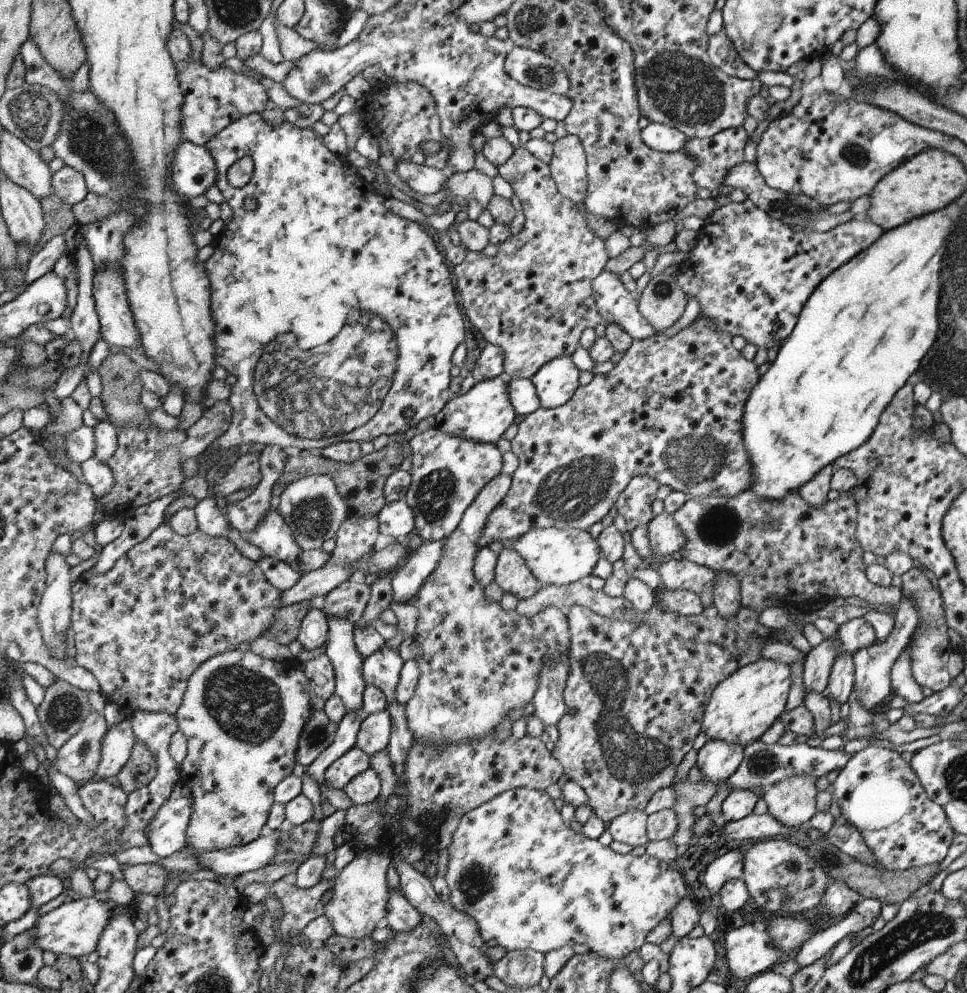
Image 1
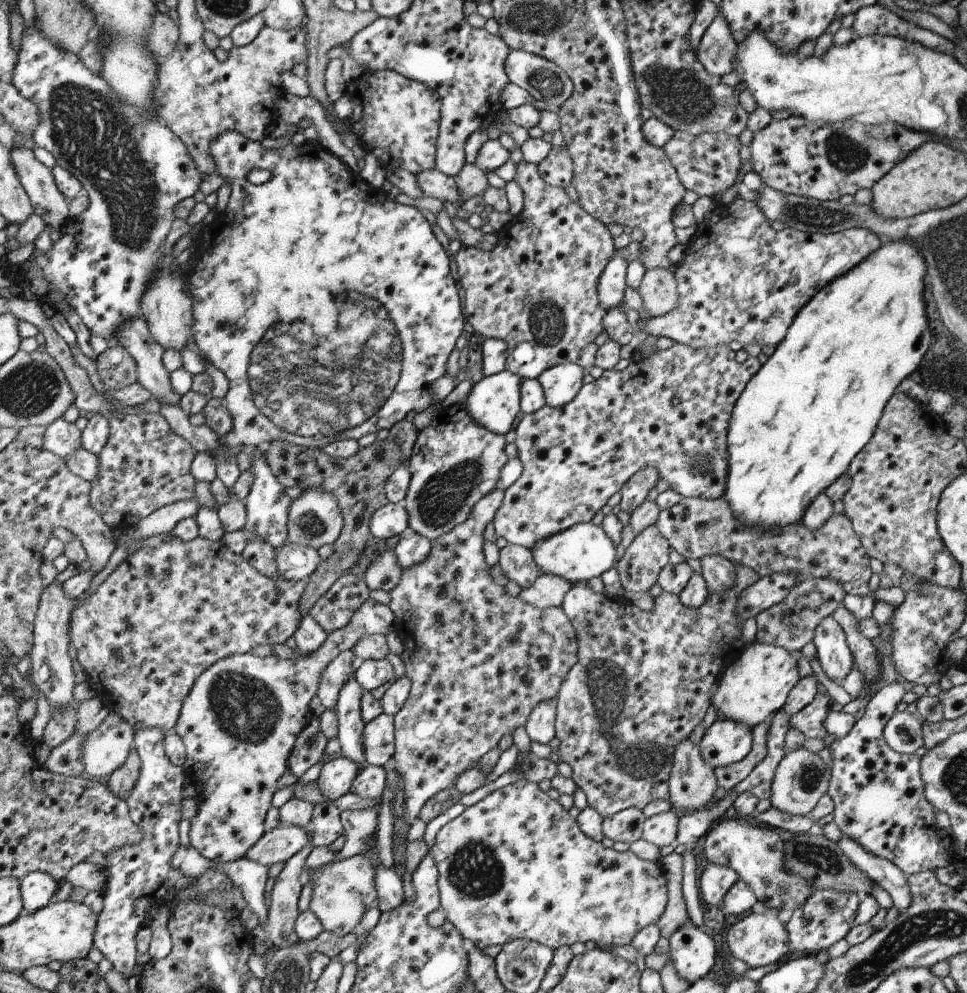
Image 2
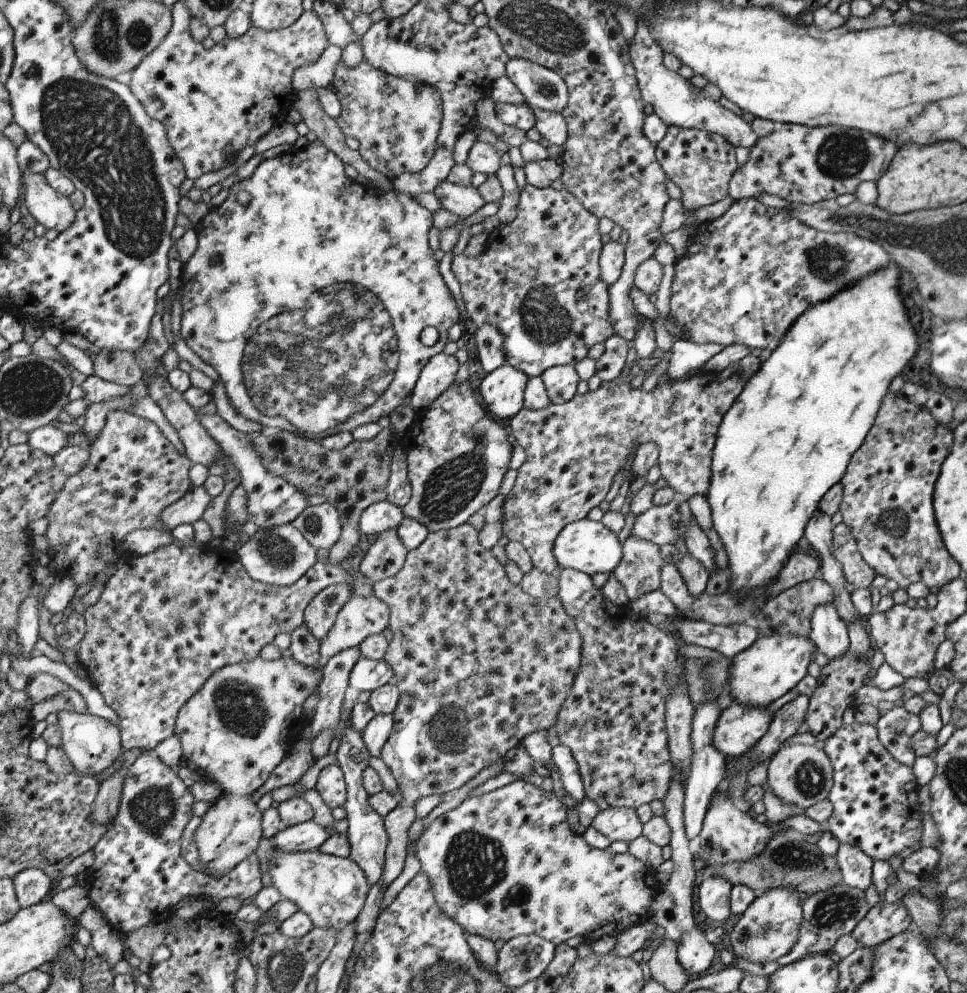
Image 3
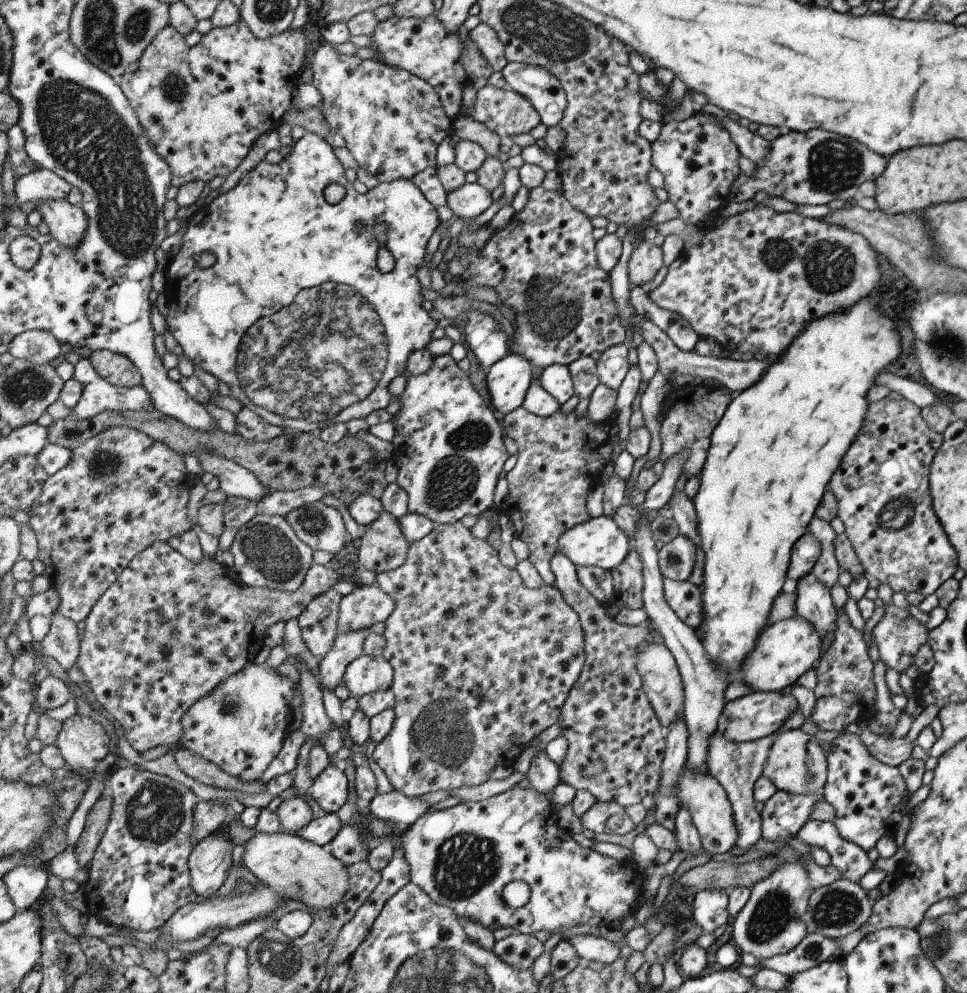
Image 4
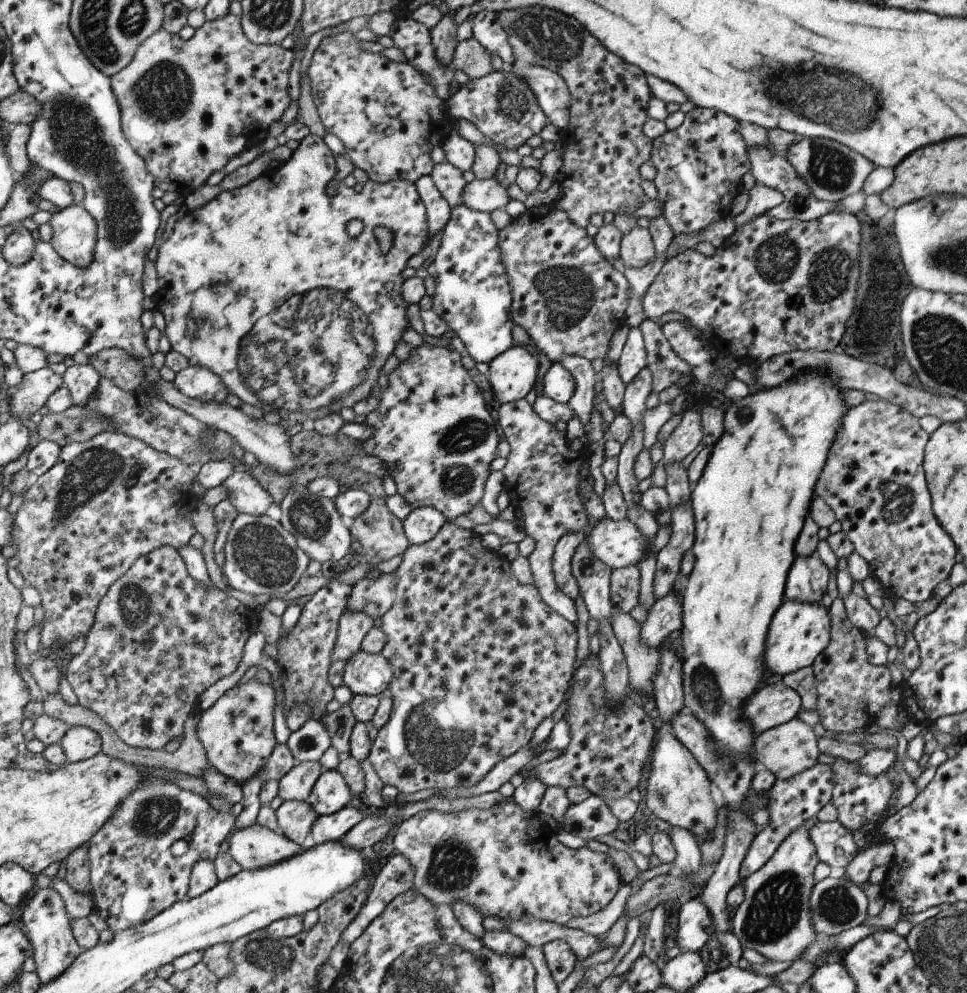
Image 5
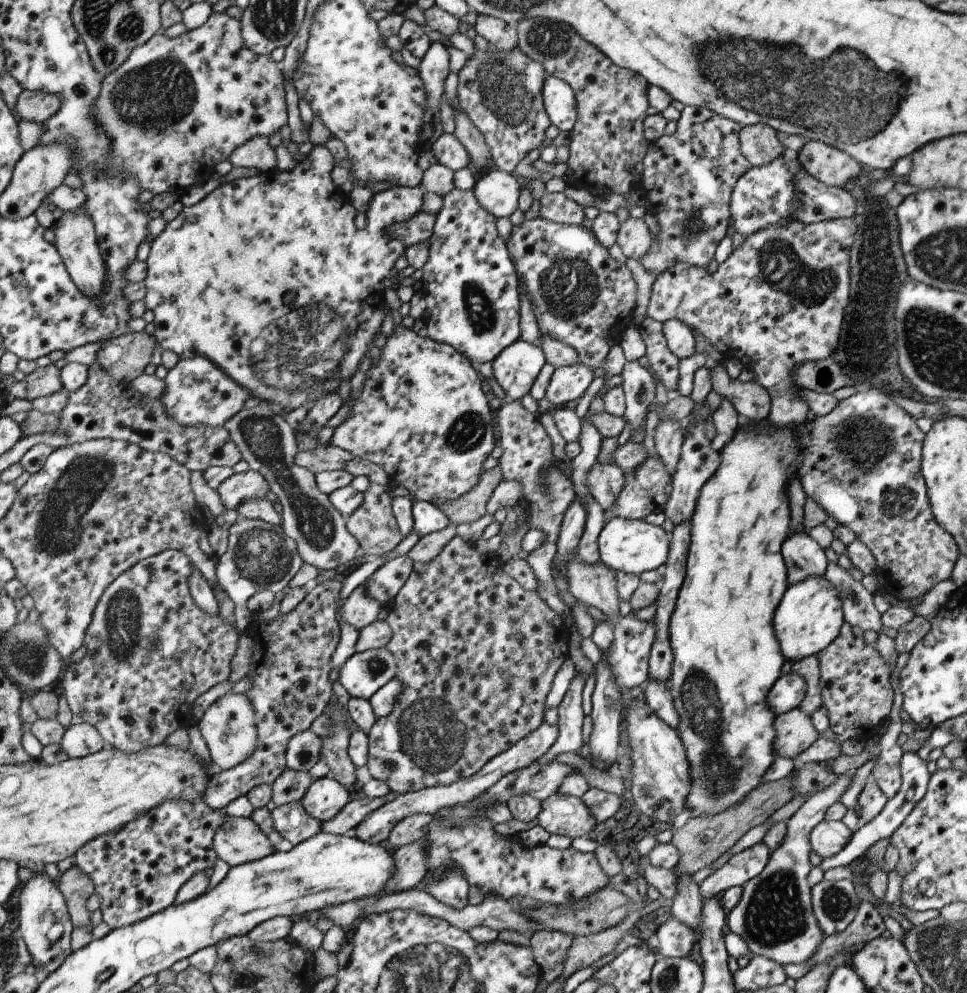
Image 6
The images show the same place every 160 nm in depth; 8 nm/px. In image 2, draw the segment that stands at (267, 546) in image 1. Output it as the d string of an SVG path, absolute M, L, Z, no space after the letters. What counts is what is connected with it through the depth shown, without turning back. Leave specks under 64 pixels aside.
M254 450L254 458L251 462L250 472L255 480L252 481L250 493L246 496L245 510L247 513L247 522L242 532L232 532L225 534L225 542L228 548L234 553L241 554L246 547L248 540L259 539L261 542L270 544L274 549L280 548L288 539L288 518L292 498L285 493L286 488L278 482L278 478L271 474L265 454Z

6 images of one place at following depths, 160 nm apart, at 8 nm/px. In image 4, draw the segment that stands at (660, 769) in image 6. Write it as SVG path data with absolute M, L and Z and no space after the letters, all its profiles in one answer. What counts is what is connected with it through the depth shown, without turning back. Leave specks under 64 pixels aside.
M686 768L679 782L677 797L679 798L679 808L685 806L690 811L703 849L711 858L727 857L730 850L737 846L739 832L733 817L732 805L724 787L712 775L700 775L697 771Z

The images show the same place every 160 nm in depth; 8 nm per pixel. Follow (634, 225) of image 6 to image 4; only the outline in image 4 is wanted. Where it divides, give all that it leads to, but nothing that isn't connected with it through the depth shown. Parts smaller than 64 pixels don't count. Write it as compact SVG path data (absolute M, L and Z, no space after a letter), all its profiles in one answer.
M647 239L640 240L628 263L631 286L640 287L649 283L662 265L663 250Z

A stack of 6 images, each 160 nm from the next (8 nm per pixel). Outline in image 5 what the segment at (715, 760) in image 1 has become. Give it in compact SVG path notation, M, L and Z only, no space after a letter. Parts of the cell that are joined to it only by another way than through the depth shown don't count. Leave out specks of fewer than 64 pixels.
M783 680L760 688L744 704L744 716L756 735L789 722L800 710L798 692L785 686Z

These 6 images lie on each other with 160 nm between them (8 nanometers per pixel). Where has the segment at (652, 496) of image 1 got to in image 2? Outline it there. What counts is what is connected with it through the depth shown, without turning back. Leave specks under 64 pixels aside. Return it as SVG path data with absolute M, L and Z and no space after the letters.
M646 466L634 472L628 482L622 486L620 509L624 512L634 512L644 500L647 500L650 490L656 487L658 479L656 468L652 466Z

